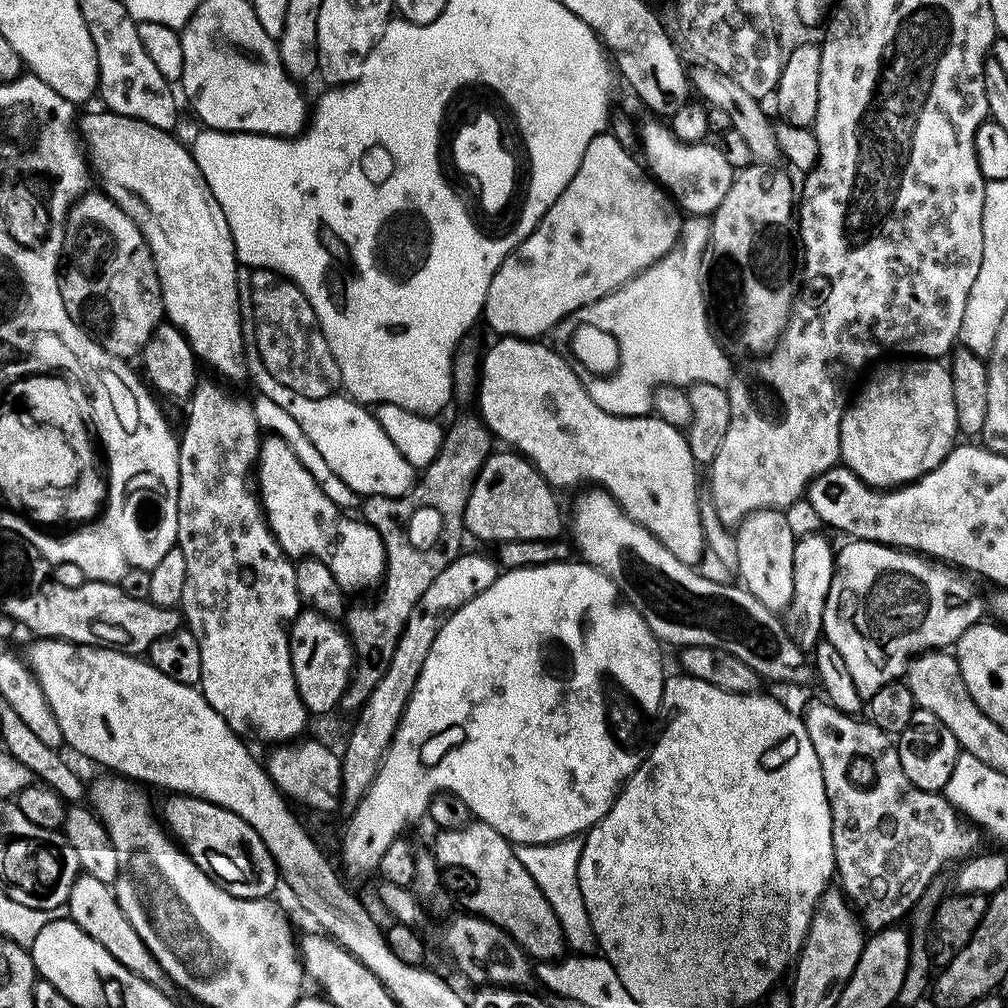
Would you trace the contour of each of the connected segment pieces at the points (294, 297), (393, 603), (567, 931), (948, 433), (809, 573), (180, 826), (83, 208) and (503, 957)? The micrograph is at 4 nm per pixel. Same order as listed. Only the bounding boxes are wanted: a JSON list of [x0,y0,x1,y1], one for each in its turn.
[[252,270,341,398],[339,415,494,714],[515,836,597,954],[840,358,958,490],[786,535,836,650],[162,794,281,900],[60,190,165,358],[444,912,530,986]]

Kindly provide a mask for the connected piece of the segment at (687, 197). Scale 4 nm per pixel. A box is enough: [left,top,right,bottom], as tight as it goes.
[638,118,734,217]

